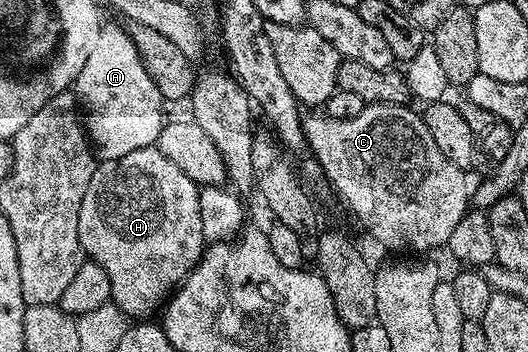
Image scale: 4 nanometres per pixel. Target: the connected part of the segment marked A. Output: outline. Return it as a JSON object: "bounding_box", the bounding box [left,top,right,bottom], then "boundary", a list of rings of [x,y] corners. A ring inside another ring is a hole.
{"bounding_box":[73,23,165,161],"boundary":[[[107,23],[100,27],[97,42],[93,42],[93,51],[89,58],[85,58],[81,74],[77,74],[73,91],[78,107],[85,113],[85,131],[100,161],[125,158],[125,154],[133,154],[133,150],[150,148],[158,141],[165,123],[165,115],[163,116],[165,101],[157,90],[153,78],[149,78],[149,70],[145,70],[141,54],[126,27],[118,28],[115,24]]]}

